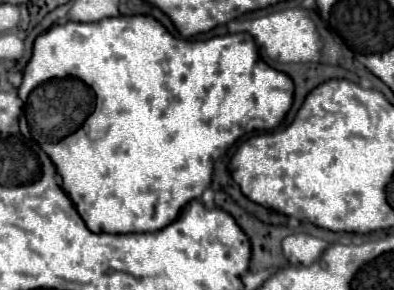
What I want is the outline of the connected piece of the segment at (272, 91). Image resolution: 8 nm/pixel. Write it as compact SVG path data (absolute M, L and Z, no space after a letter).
M117 16L117 18L99 20L93 24L81 24L81 22L55 24L45 34L37 36L33 46L33 58L23 72L19 98L25 104L23 106L25 118L19 118L20 133L27 138L33 138L51 156L63 180L63 188L67 194L71 194L71 200L75 202L79 214L83 216L87 228L91 232L127 234L127 232L161 230L179 216L181 208L187 202L199 198L203 190L211 184L215 160L223 156L241 136L249 132L249 118L251 118L253 132L271 130L279 126L293 104L293 80L287 74L277 72L269 64L265 64L259 56L257 44L245 32L215 36L211 40L181 40L169 34L167 28L159 24L153 16Z

